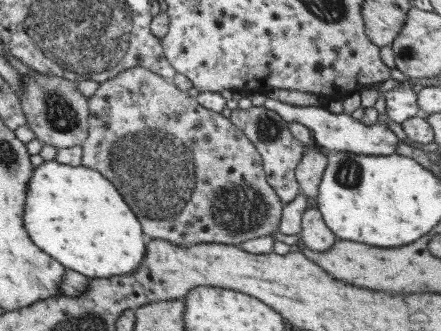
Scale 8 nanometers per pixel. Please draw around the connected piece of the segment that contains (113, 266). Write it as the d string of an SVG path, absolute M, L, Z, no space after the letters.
M54 160L44 161L32 170L24 230L42 252L89 279L130 276L146 250L140 224L109 180L91 168L58 164Z

